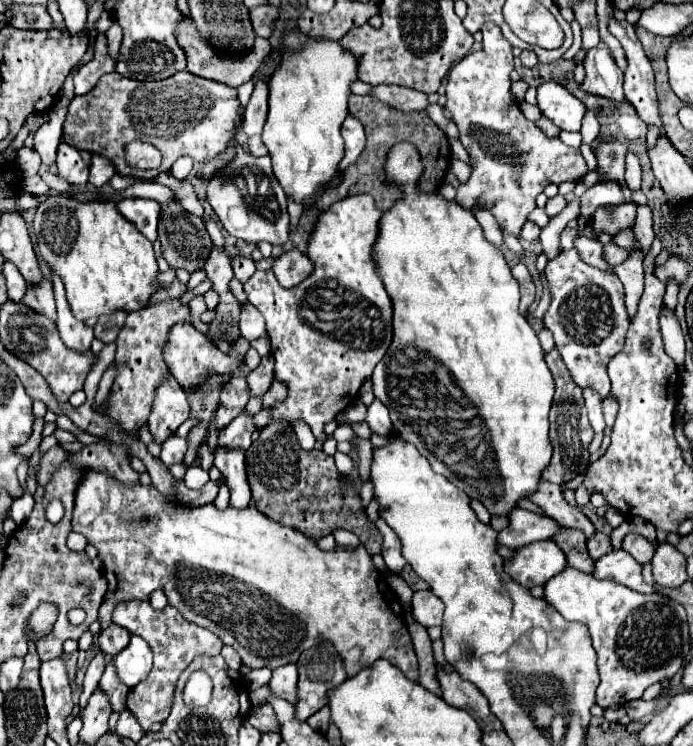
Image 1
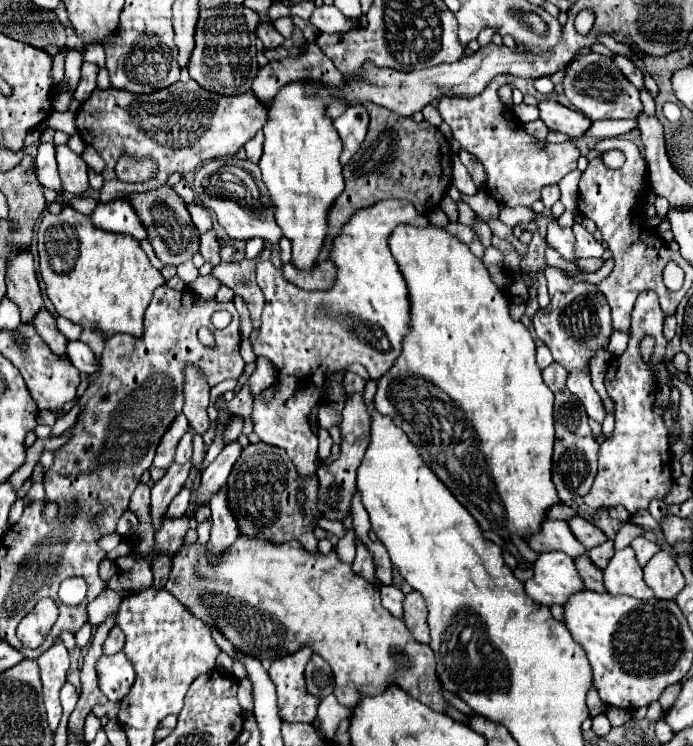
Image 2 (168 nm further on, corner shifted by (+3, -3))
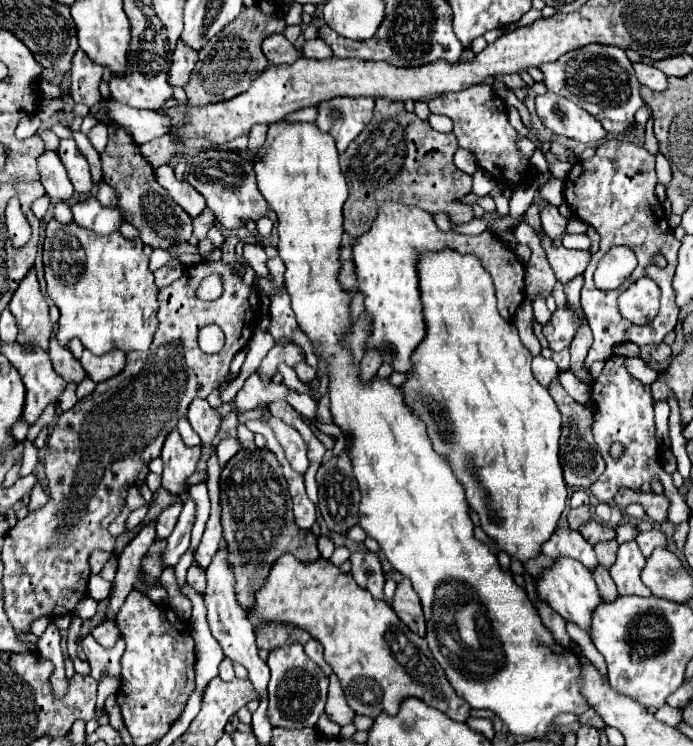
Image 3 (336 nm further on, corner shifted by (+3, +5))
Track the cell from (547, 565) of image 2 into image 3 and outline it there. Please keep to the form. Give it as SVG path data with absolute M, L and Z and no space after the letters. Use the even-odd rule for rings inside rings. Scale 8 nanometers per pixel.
M558 556L550 568L546 568L536 578L536 594L540 600L548 602L564 620L576 622L580 628L588 630L588 622L592 618L594 608L600 604L600 594L594 584L594 578L588 568L584 568L578 560L572 560L568 556Z

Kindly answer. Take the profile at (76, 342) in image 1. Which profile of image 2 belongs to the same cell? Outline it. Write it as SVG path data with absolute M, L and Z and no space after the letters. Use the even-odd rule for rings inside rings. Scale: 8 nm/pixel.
M80 340L68 342L68 358L70 358L70 362L72 362L80 372L84 372L84 374L88 374L88 376L100 370L94 352L90 350L88 344L84 344L84 342L80 342Z

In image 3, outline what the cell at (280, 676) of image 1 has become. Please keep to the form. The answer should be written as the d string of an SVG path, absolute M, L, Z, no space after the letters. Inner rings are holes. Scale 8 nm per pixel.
M300 644L276 648L270 652L268 666L272 672L270 684L268 684L268 698L270 708L268 716L272 726L282 728L306 728L316 726L318 716L322 714L326 706L326 692L328 692L328 676L316 666L316 662L308 660L304 648Z

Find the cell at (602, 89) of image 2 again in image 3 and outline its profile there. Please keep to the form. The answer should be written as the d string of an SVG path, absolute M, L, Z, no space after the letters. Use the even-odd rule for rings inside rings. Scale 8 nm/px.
M588 44L564 54L552 64L540 66L540 70L544 72L544 84L550 92L564 96L580 108L588 110L610 134L626 132L630 126L634 126L634 114L644 106L632 62L622 48Z

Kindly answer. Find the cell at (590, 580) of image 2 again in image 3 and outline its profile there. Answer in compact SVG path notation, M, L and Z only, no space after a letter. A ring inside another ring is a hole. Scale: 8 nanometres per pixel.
M596 566L596 570L592 570L592 576L594 576L596 586L598 586L598 590L600 590L600 596L602 596L604 600L614 600L614 598L618 596L616 584L614 584L610 572L608 572L604 566Z

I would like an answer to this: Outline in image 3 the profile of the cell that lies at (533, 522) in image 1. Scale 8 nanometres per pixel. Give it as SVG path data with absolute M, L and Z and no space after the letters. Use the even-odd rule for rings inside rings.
M558 526L556 532L552 534L552 538L542 544L542 552L550 558L556 558L560 554L570 556L570 558L582 562L588 570L596 568L596 564L598 564L598 560L594 556L594 548L582 538L580 532L568 528L568 526L566 528Z

